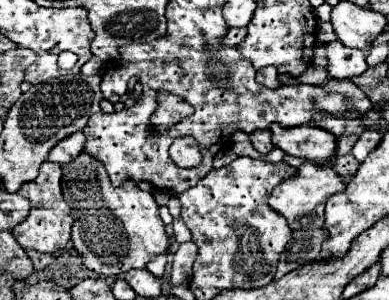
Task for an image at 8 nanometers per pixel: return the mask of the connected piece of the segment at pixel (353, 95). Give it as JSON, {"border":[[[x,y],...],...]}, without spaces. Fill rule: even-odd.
{"border":[[[328,81],[326,85],[322,85],[324,89],[328,91],[334,91],[334,93],[344,93],[348,97],[348,103],[360,111],[362,115],[368,113],[372,109],[372,103],[368,101],[368,97],[362,93],[360,87],[356,87],[352,81]]]}

